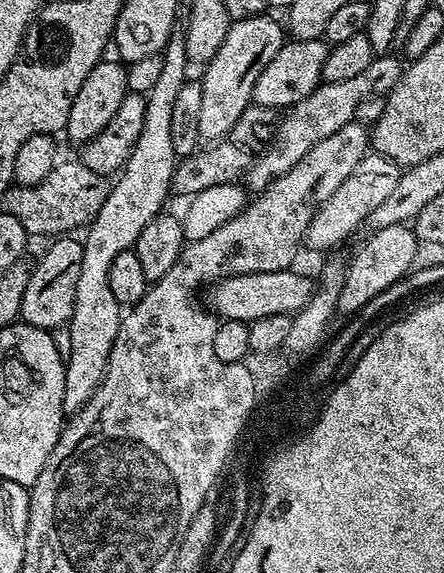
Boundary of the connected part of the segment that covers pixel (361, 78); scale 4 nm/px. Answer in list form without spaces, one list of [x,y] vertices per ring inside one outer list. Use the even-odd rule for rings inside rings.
[[[396,56],[373,58],[370,68],[366,68],[366,72],[361,72],[359,76],[354,76],[354,80],[321,81],[320,86],[313,94],[306,96],[306,100],[291,107],[279,119],[278,129],[270,145],[257,157],[248,170],[247,189],[259,192],[267,188],[274,180],[286,176],[286,172],[290,172],[290,168],[294,168],[294,164],[298,164],[298,160],[302,160],[302,156],[306,156],[306,152],[310,152],[310,148],[314,148],[314,144],[326,140],[326,136],[334,136],[334,132],[338,132],[338,128],[350,124],[356,117],[359,102],[366,100],[366,96],[375,93],[387,95],[388,91],[393,90],[405,71],[401,59],[397,58]]]

